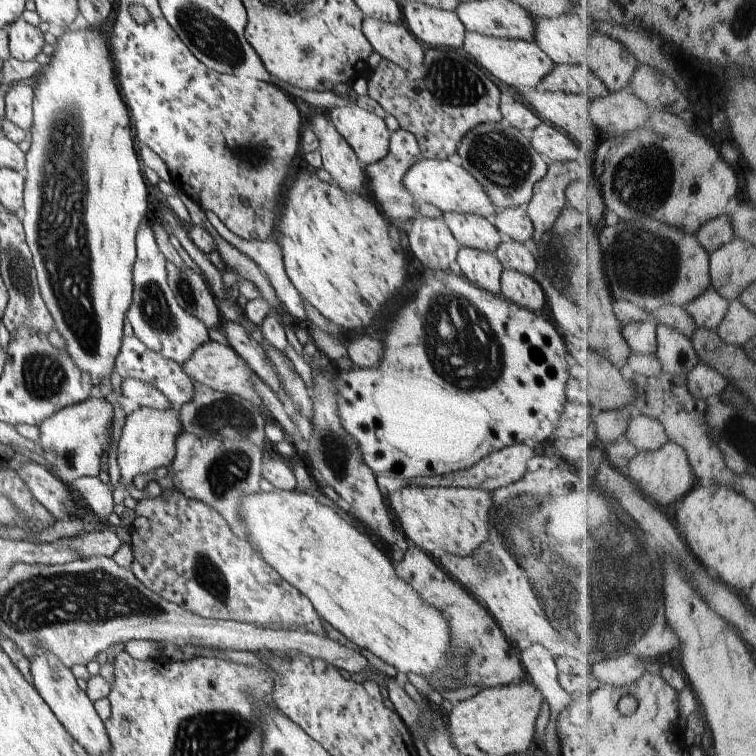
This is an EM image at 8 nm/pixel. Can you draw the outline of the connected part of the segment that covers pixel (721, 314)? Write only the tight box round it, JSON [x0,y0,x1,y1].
[686,286,733,331]

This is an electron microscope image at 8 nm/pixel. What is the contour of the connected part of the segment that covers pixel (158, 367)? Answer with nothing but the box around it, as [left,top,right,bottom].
[115,335,193,409]

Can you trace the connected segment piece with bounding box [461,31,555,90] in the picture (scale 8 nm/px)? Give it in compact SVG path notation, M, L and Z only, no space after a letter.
M467 31L461 49L478 63L486 68L492 76L508 86L518 90L534 89L539 87L541 80L554 68L555 62L535 43L535 41L519 41L503 39Z

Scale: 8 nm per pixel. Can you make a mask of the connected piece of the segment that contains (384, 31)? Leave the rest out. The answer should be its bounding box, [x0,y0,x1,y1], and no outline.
[362,17,424,68]

